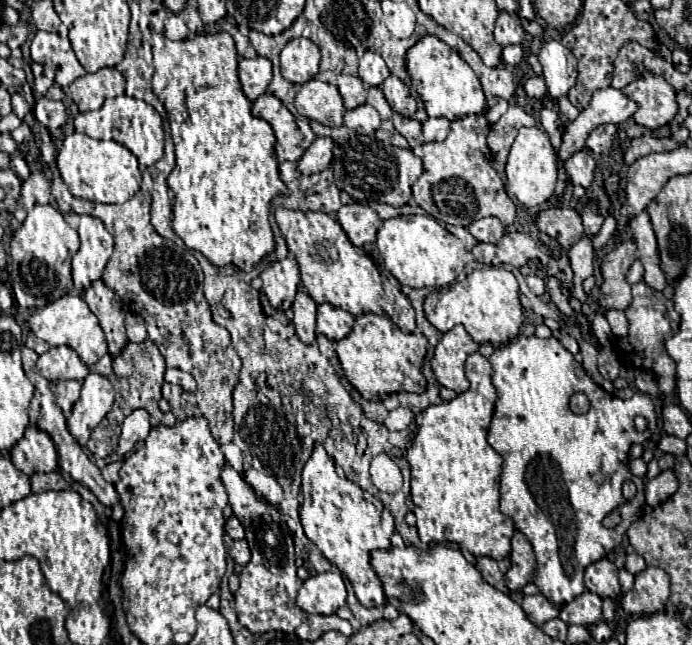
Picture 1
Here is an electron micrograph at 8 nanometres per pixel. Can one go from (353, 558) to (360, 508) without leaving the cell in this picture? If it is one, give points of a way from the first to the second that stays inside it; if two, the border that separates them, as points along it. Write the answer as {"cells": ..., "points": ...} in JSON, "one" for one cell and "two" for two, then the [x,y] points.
{"cells":"one","points":[[354,533]]}

